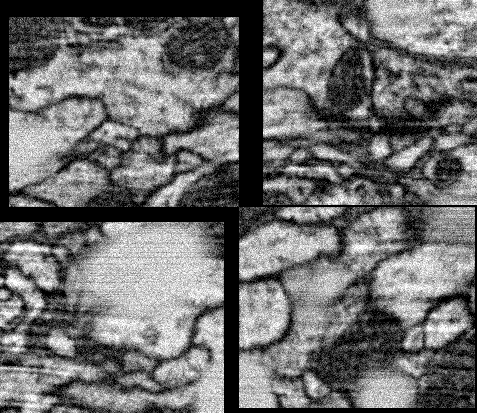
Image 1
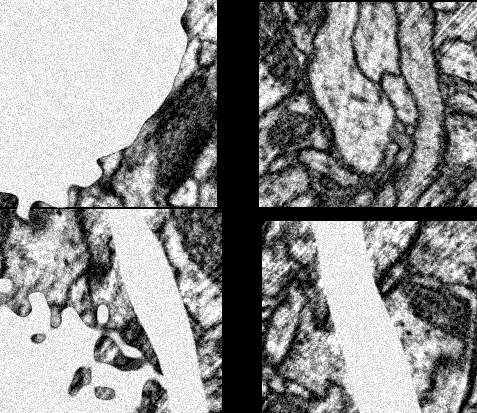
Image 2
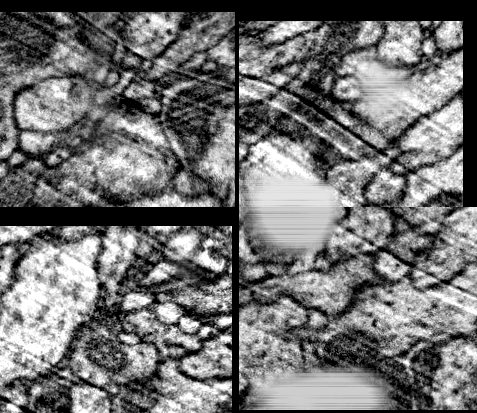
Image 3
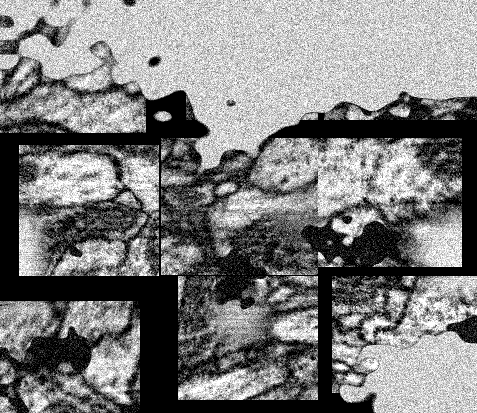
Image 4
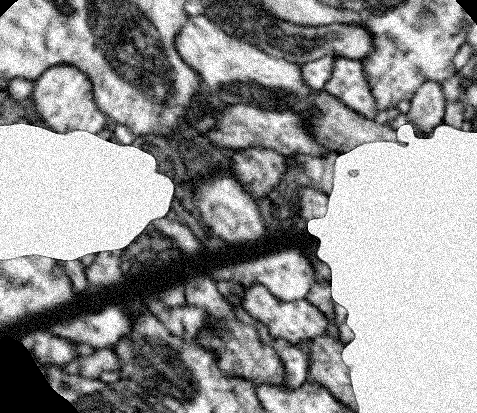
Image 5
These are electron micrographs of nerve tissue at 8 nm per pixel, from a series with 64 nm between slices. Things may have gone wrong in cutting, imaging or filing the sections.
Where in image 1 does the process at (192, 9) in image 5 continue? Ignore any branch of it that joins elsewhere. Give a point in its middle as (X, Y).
(413, 338)

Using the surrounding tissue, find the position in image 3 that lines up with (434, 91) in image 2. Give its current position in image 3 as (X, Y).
(453, 62)

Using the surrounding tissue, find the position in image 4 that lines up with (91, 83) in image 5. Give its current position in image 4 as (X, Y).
(286, 186)

